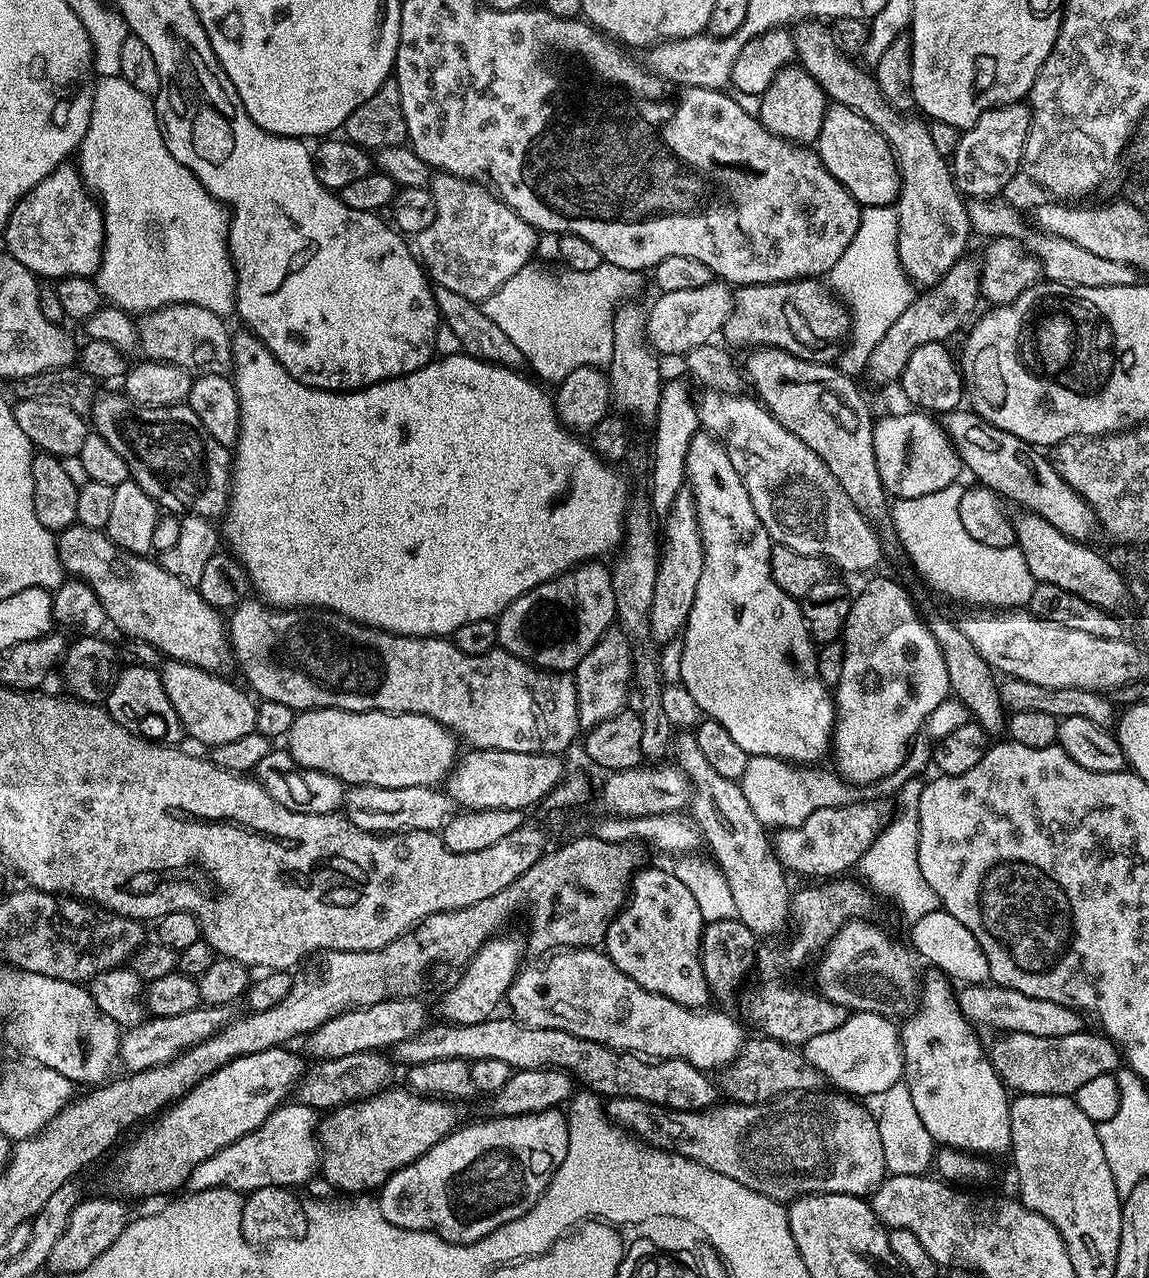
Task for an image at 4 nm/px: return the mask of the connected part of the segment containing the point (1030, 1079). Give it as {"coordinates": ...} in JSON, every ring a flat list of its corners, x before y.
{"coordinates":[[1081,1030,1074,1034,1066,1034,1065,1036,1059,1036,1058,1038,1050,1038,1049,1036,1035,1036,1034,1034,1026,1034,1025,1032,1009,1032,1003,1038,1005,1040,996,1040,990,1044,990,1059,994,1070,999,1074,1001,1080,1004,1081,1005,1085,1013,1093,1016,1094,1027,1094,1029,1096,1072,1096,1077,1090,1079,1090,1085,1082,1090,1082,1090,1078,1098,1078,1098,1074,1103,1072,1115,1073,1122,1064,1122,1056,1118,1051,1117,1045,1113,1043,1108,1036,1104,1034,1098,1034,1095,1036,1094,1033,1088,1032,1089,1030]]}

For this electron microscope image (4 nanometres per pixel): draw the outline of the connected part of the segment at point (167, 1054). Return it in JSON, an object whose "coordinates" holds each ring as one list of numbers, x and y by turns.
{"coordinates":[[201,1003,194,1010,169,1016,152,1016,140,1021,134,1028,127,1029,120,1038,119,1063,124,1064,125,1073,141,1072,159,1064,170,1062,178,1054,192,1048,198,1042,213,1036,219,1028,233,1019,233,1009,227,1004]]}

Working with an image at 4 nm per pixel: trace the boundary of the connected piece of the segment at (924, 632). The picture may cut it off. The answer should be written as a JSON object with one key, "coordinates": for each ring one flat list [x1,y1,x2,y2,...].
{"coordinates":[[880,576,852,601,848,623,842,633,841,680,834,689,836,722,832,729,831,751,836,752,835,771,856,785,874,784,892,773,907,758,916,733,925,727,928,715,950,696,946,658,931,627,920,621,920,612,908,592,896,580]]}

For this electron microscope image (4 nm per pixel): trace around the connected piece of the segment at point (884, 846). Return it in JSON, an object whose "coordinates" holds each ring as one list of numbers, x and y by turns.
{"coordinates":[[921,777,908,780,896,794,899,813,887,821,879,835,876,836,870,849,860,860,858,865,867,882,869,889,894,902,901,914,914,923,922,916,930,914,941,907,940,899,930,889,930,884,921,874,918,864,918,834,920,833,920,800,925,781]]}

